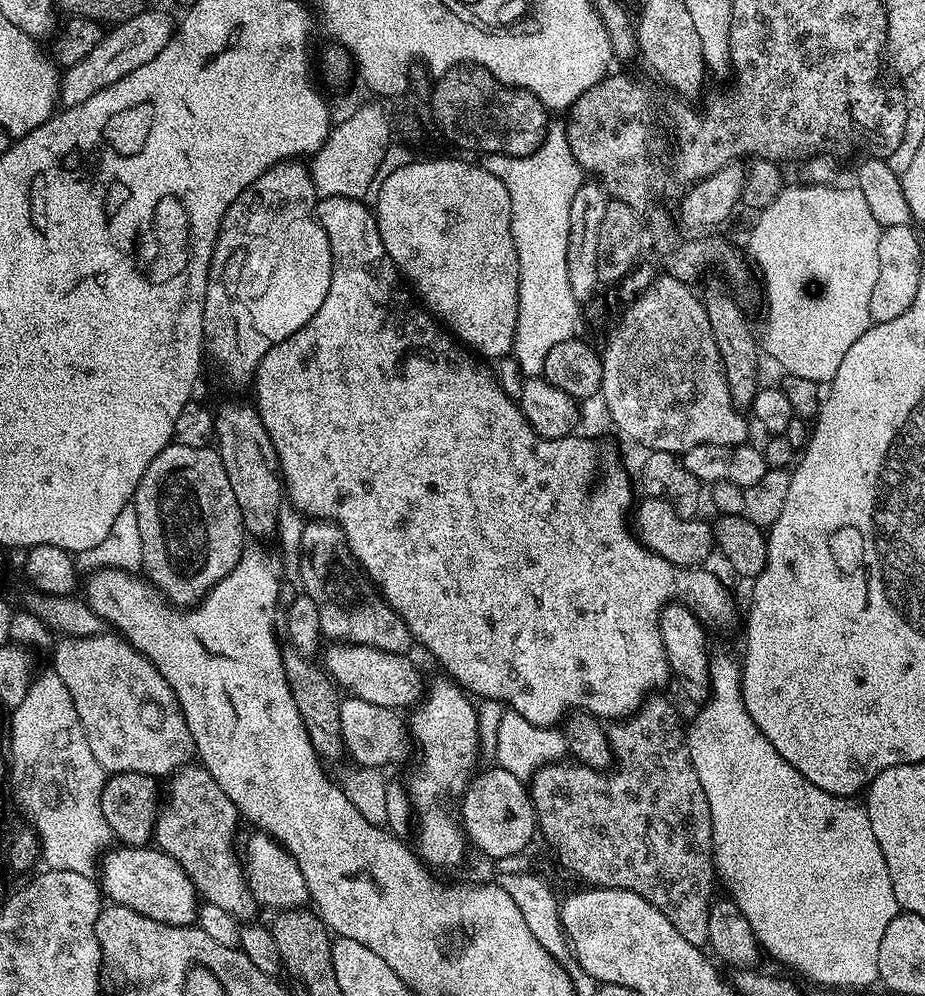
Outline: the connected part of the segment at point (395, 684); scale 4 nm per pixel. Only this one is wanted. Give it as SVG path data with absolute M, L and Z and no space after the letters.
M332 642L323 649L322 667L333 681L348 696L362 698L362 702L374 702L374 706L382 706L393 710L411 709L423 697L426 691L426 680L407 659L407 655L398 652L387 652L361 644L342 644Z

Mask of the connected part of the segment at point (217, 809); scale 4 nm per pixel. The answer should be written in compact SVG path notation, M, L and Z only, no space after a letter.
M189 762L173 772L166 784L166 795L156 814L155 847L170 854L190 878L196 895L205 904L226 910L236 921L248 922L258 911L258 905L242 871L238 848L232 845L236 823L241 823L240 811L226 798L222 786L196 762Z

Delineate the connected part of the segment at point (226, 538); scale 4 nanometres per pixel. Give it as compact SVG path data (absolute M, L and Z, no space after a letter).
M169 443L142 474L142 482L136 487L134 507L138 514L138 531L142 533L143 575L173 606L199 604L219 580L234 570L246 547L242 514L215 447L199 449Z

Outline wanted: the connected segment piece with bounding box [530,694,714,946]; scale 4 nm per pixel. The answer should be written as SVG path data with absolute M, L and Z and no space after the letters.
M652 694L645 699L644 703L636 709L630 716L625 716L615 722L609 723L606 728L608 736L608 744L612 748L612 758L614 767L611 770L601 770L599 768L587 768L584 764L577 764L575 762L559 762L542 765L533 773L530 779L530 795L532 798L532 805L536 811L536 827L539 835L544 835L546 843L552 847L552 852L556 855L556 860L569 872L572 876L577 876L580 880L585 880L583 883L588 886L595 886L598 888L621 888L622 890L630 890L634 894L638 894L642 898L646 898L646 902L650 902L650 906L658 906L658 910L662 910L662 914L666 914L666 918L670 918L670 926L674 926L674 930L678 930L678 934L682 934L682 938L686 938L686 942L691 944L698 944L701 946L707 945L708 935L710 934L710 920L708 918L708 907L712 905L714 893L712 893L712 880L714 884L714 865L712 863L712 823L710 822L710 802L706 802L706 790L702 790L702 782L698 782L698 774L694 774L694 766L690 762L690 750L688 749L688 742L686 739L685 729L680 729L680 720L676 717L676 712L672 709L672 704L666 697L660 696L664 694Z

